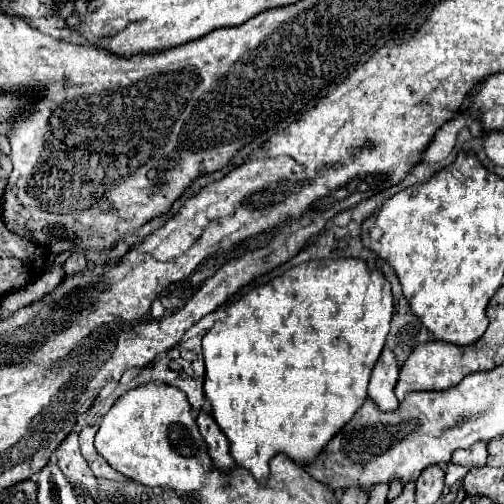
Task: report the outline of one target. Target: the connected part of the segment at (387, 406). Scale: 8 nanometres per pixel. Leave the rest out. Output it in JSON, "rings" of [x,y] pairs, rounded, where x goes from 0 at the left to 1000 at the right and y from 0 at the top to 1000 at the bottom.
{"rings":[[[762,690],[750,718],[742,722],[730,766],[730,786],[750,802],[758,817],[790,810],[790,794],[782,786],[786,754],[790,754],[790,718],[782,714],[782,702],[774,702],[770,690]]]}

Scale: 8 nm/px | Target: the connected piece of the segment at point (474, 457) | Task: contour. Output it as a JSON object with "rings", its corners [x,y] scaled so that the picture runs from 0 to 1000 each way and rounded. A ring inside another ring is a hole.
{"rings":[[[940,881],[940,889],[921,889],[921,893],[905,893],[897,905],[901,921],[917,921],[925,929],[952,929],[964,921],[968,897],[964,897],[964,881]]]}

